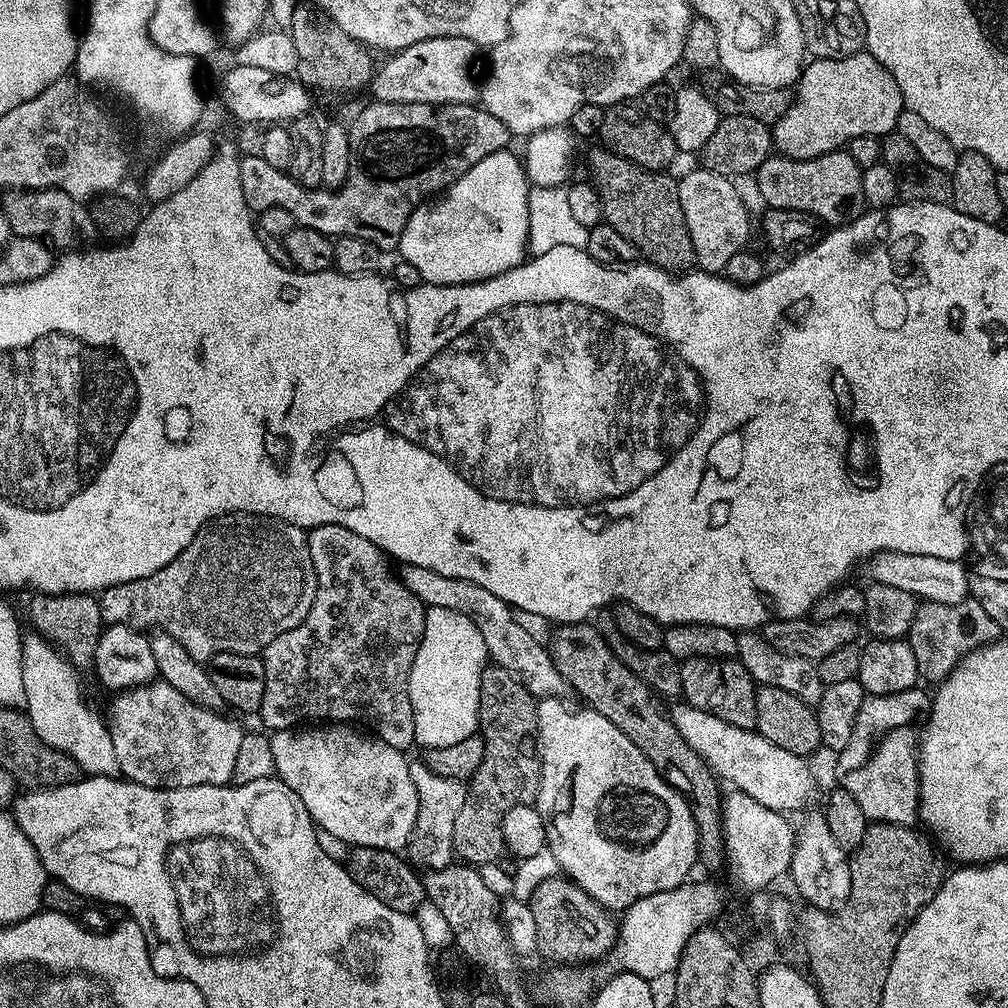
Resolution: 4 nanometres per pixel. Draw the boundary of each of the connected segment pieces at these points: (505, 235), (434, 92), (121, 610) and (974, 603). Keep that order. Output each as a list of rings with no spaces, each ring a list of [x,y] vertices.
[[[505,150],[486,154],[478,166],[470,166],[462,178],[448,185],[435,198],[417,206],[410,214],[402,230],[399,259],[417,268],[425,284],[473,284],[498,274],[506,274],[506,270],[523,264],[528,252],[529,191],[530,181],[517,153],[515,156],[512,150]]]
[[[439,36],[414,42],[393,51],[384,65],[367,81],[371,99],[381,104],[470,104],[478,96],[478,80],[472,77],[472,63],[478,45],[470,38]]]
[[[232,512],[229,516],[221,516],[211,526],[201,528],[174,562],[150,574],[150,578],[139,576],[137,580],[106,588],[99,593],[98,599],[105,625],[130,624],[137,630],[155,626],[182,642],[190,658],[208,662],[218,652],[260,656],[278,634],[294,630],[294,626],[303,622],[302,605],[312,604],[315,597],[316,575],[310,562],[305,529],[285,520],[275,520],[273,516]]]
[[[969,598],[957,604],[934,600],[923,601],[917,607],[914,622],[910,626],[906,639],[910,650],[914,650],[914,658],[918,662],[921,677],[929,676],[933,682],[939,682],[959,664],[960,659],[967,652],[973,652],[983,644],[1001,639],[1001,636],[1002,630],[994,622],[994,618],[990,618],[990,614],[982,610],[977,600]]]

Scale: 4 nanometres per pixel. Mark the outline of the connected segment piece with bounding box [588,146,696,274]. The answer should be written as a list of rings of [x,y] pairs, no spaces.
[[[597,146],[589,154],[588,164],[592,167],[591,183],[600,193],[603,223],[614,226],[622,238],[630,238],[637,253],[657,268],[680,274],[696,264],[694,242],[690,242],[690,230],[686,230],[686,218],[678,198],[678,183],[668,177],[667,171],[655,172],[631,164],[603,146]]]

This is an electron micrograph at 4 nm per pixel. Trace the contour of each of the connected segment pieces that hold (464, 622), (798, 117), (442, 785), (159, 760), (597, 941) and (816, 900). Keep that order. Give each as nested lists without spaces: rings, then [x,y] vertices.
[[[434,606],[425,611],[424,633],[420,639],[418,654],[414,654],[414,666],[410,666],[410,674],[408,675],[408,693],[412,703],[412,713],[414,714],[414,734],[416,735],[417,745],[422,746],[424,744],[425,749],[437,748],[438,746],[454,746],[458,742],[462,742],[462,738],[477,735],[480,726],[480,679],[489,663],[486,642],[482,640],[482,634],[478,630],[478,626],[474,622],[470,622],[470,618],[466,618],[466,614],[460,614],[458,610],[448,610],[442,606]]]
[[[861,50],[853,56],[843,56],[841,60],[812,58],[805,63],[800,79],[794,85],[790,110],[786,110],[786,114],[782,114],[782,118],[772,128],[772,143],[781,156],[789,156],[791,160],[813,160],[827,152],[843,149],[854,138],[862,138],[862,134],[881,138],[887,136],[896,131],[898,118],[905,111],[906,98],[902,94],[900,83],[894,82],[892,72],[886,70],[879,55]]]
[[[420,758],[411,759],[408,769],[410,782],[414,782],[414,790],[418,794],[418,818],[414,818],[414,830],[408,839],[407,859],[420,870],[444,868],[453,863],[456,856],[454,818],[458,818],[458,810],[462,810],[462,802],[466,802],[468,785],[462,780],[442,778],[442,774],[434,774],[434,770],[426,767]]]
[[[157,679],[137,688],[126,688],[115,693],[112,705],[106,711],[108,733],[114,742],[118,757],[119,775],[125,780],[151,788],[185,788],[203,784],[227,784],[232,780],[234,761],[242,743],[245,729],[236,720],[223,716],[223,711],[206,708],[202,704],[174,690],[166,681]]]
[[[557,874],[539,883],[530,899],[539,955],[556,966],[584,966],[587,960],[607,957],[616,944],[618,920],[573,880]]]
[[[822,814],[808,816],[798,824],[796,845],[793,850],[790,879],[796,892],[809,908],[835,910],[850,898],[850,856],[845,848],[834,842],[834,834],[830,834],[830,826],[826,826],[826,818]]]

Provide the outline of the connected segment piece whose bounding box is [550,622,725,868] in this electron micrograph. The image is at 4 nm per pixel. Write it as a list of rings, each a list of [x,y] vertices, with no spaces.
[[[595,623],[559,625],[551,633],[550,651],[554,666],[558,666],[558,674],[566,678],[569,689],[573,693],[577,692],[584,699],[583,703],[602,714],[602,718],[610,718],[610,722],[614,722],[614,726],[618,726],[618,730],[622,730],[622,734],[642,750],[647,760],[659,770],[663,780],[688,797],[688,805],[692,807],[698,830],[699,863],[708,868],[723,865],[725,851],[721,781],[679,734],[671,717],[665,711],[662,713],[655,693],[612,653],[612,647],[596,629]]]

